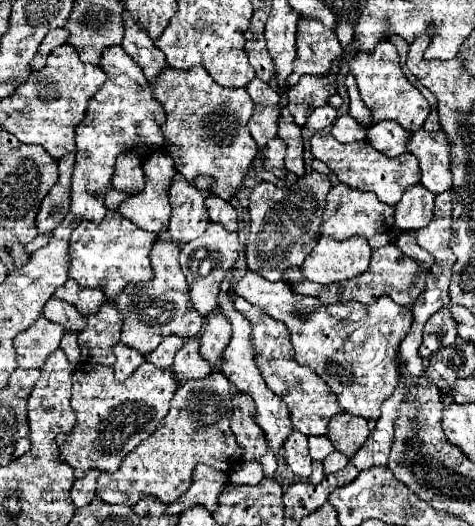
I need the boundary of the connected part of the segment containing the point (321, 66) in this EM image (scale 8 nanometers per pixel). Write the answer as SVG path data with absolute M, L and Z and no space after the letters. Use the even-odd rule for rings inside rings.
M301 17L297 23L297 57L287 87L293 87L301 75L323 75L343 53L333 29L317 19Z

